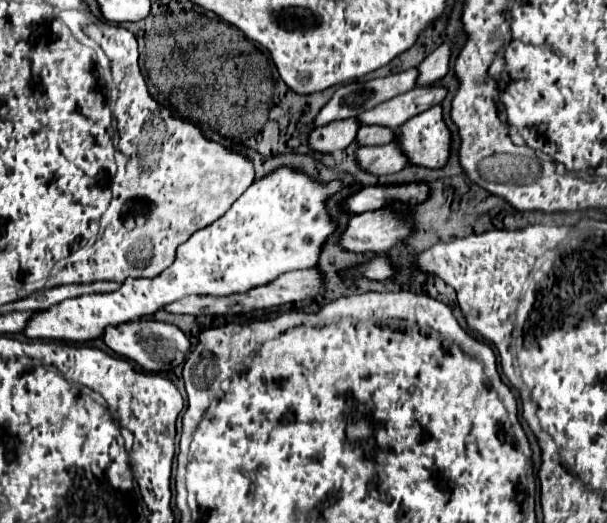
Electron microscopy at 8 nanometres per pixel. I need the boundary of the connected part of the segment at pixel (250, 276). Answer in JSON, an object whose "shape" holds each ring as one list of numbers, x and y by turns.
{"shape":[[277,167,257,179,223,217,195,231,177,249,175,263,161,275,153,279,127,279,115,293,65,299,45,311,37,311,25,325,23,335,29,339,85,343,101,339,107,325,117,327,119,323,137,321,189,295,225,297,245,293,271,283,285,271,317,267,327,237,339,229,339,223,327,209,327,201,341,193,341,189,341,179,323,183,303,169]]}

